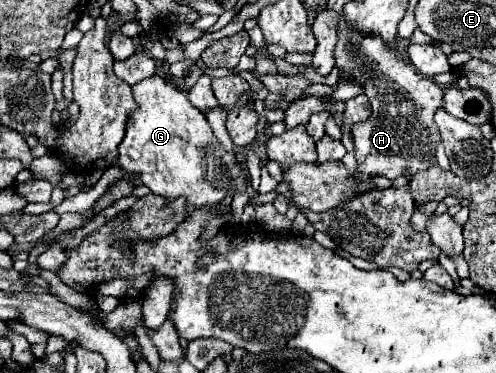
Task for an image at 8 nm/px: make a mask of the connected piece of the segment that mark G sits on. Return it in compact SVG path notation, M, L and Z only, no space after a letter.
M152 75L136 85L132 85L132 93L136 97L138 109L128 115L126 121L126 135L122 143L118 145L120 153L120 167L126 171L136 171L140 173L140 179L146 187L150 187L152 193L160 193L168 201L176 197L186 197L188 211L196 207L208 207L220 203L226 193L236 193L236 191L246 191L246 171L244 167L234 159L234 153L228 153L220 141L214 137L206 117L202 111L190 105L188 97L168 85L160 75Z

